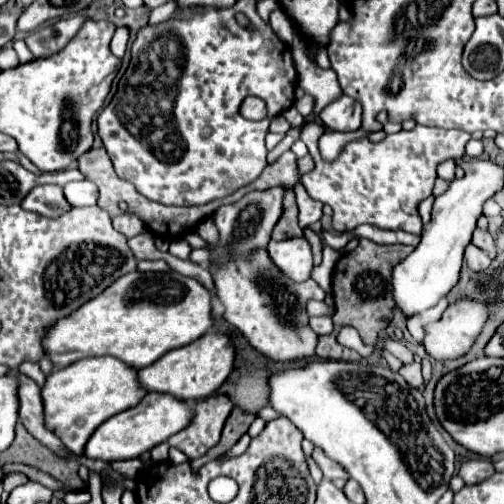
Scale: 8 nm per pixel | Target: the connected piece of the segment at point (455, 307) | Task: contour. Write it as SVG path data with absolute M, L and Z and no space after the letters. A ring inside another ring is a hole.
M460 299L456 303L450 303L438 321L424 327L426 335L424 335L422 345L426 353L436 361L452 361L452 359L464 357L472 349L478 335L482 333L482 327L488 321L488 313L490 313L488 305L478 303L476 299Z

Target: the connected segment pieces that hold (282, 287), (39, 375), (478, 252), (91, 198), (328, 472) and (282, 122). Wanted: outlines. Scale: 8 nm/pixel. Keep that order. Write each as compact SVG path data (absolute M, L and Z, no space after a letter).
M266 247L256 249L246 259L224 263L210 261L216 295L224 305L224 317L232 323L248 343L272 363L292 363L316 357L318 335L310 329L306 303L310 299L324 301L326 291L316 281L296 283L286 277L270 259Z
M22 363L20 367L18 367L18 373L22 373L22 375L26 375L26 377L30 377L32 381L36 381L36 385L42 389L42 385L44 385L44 381L46 381L46 375L40 371L40 367L38 367L38 363Z
M472 243L466 247L464 261L466 261L468 269L472 269L472 271L484 271L490 267L490 257L486 257L486 253L482 253L482 249L474 247Z
M92 181L68 183L64 187L64 193L74 207L90 207L90 205L96 205L98 201L98 187Z
M314 449L314 461L318 463L318 467L322 469L322 473L324 473L324 479L348 479L348 473L346 473L346 469L340 465L340 463L336 463L336 461L332 461L330 457L326 457L324 455L324 451L322 449Z
M278 115L270 119L269 131L272 133L286 134L290 128L291 125L283 115Z

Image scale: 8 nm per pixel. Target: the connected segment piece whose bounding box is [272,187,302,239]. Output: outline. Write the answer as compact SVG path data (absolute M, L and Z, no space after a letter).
M286 187L284 189L284 211L272 231L272 239L290 239L296 235L302 235L302 229L298 225L298 207L294 201L294 191Z

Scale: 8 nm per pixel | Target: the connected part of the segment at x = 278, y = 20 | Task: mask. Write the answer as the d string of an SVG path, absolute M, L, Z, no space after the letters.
M274 9L270 13L270 27L274 29L274 33L278 33L280 41L284 41L286 45L292 43L292 37L294 37L294 33L292 33L292 21L284 15L282 9Z

